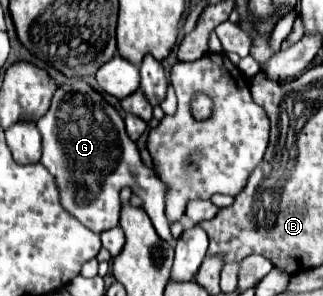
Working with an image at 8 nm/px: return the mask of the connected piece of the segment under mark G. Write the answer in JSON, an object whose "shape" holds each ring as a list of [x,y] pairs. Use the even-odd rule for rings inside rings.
{"shape":[[[78,82],[74,88],[70,84],[58,86],[50,110],[36,124],[42,134],[40,162],[56,178],[62,206],[72,216],[96,234],[118,226],[120,190],[128,186],[142,200],[142,208],[150,216],[158,236],[166,242],[170,240],[170,222],[164,214],[166,184],[142,162],[136,142],[126,134],[120,112],[98,90],[86,82]]]}

